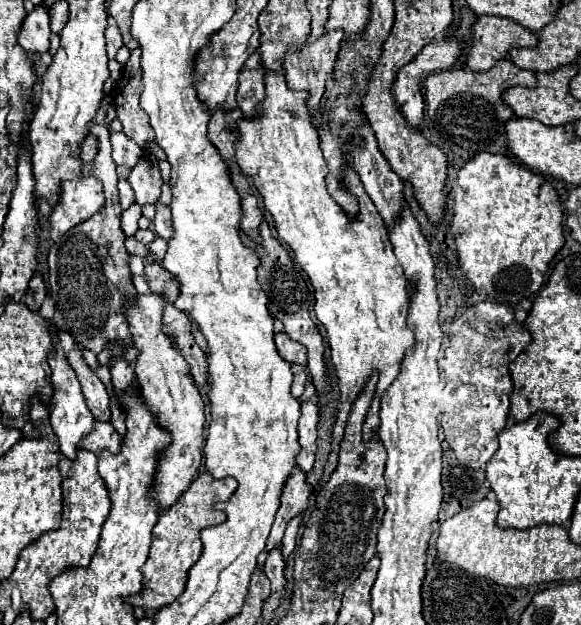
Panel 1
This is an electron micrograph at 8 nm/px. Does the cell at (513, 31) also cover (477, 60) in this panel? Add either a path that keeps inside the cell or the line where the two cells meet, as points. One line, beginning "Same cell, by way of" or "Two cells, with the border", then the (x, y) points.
Same cell, by way of (475, 54)

